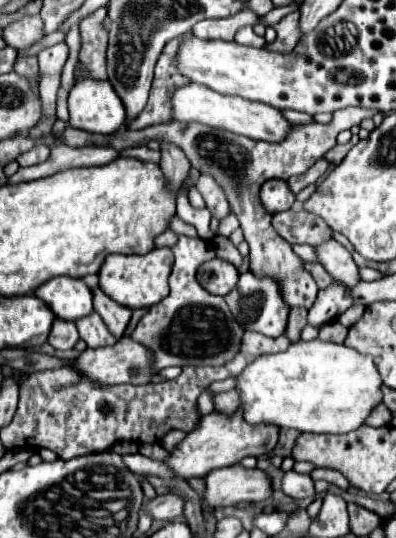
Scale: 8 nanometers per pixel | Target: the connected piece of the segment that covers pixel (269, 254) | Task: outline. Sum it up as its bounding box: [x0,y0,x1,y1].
[63,107,377,307]

